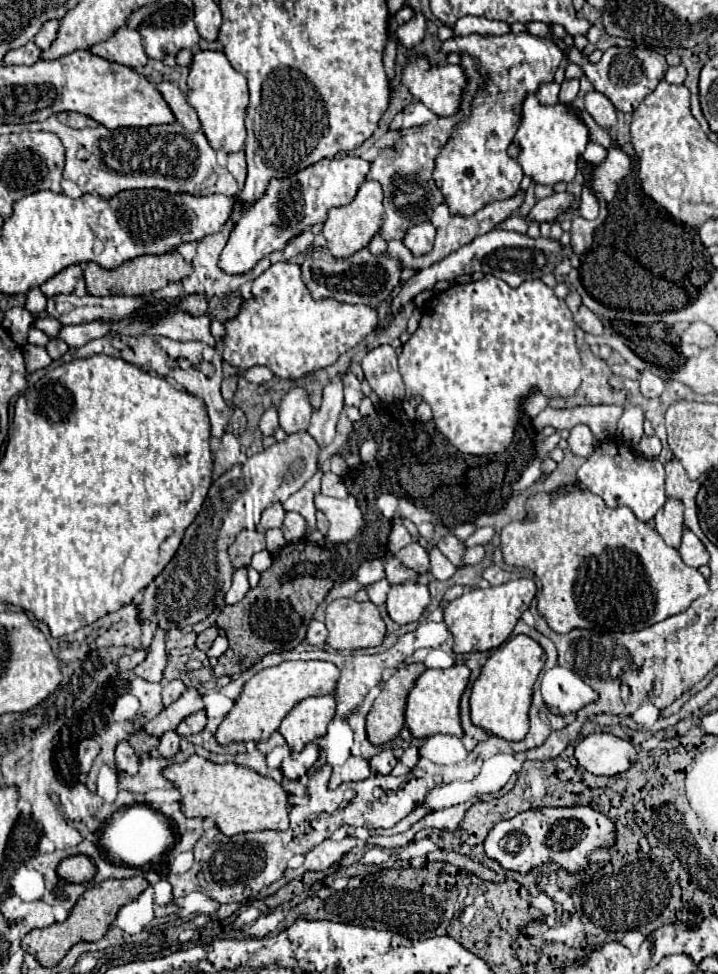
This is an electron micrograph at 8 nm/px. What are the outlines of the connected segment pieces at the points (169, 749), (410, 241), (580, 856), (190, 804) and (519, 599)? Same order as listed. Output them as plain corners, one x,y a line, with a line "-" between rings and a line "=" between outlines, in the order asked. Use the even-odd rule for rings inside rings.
169,730
167,734
161,736
161,744
159,744
159,754
163,758
173,758
177,752
179,752
179,734
175,730
=
421,222
411,226
411,230
407,230
403,244
413,252
413,256
421,256
431,252
433,238
435,238
435,226
431,222
=
589,806
539,808
521,812
511,820
495,824
485,838
485,854
497,860
505,870
515,870
521,874
527,874
531,868
545,862
555,862
567,872
577,872
587,866
587,856
595,848
609,846
613,842
613,822
=
193,754
187,762
183,764
169,764
163,770
163,776
173,782
173,786
181,792
181,810
187,818
213,818
217,828
225,836
235,836
241,832
257,832
257,830
287,830
287,810
289,810
289,800
287,792
283,790
281,784
277,784
273,778
265,778
257,774
255,770
239,764
215,764
211,760
205,760
197,754
=
517,578
501,586
491,588
473,588
465,592
461,598
453,600
445,608
445,626
453,634
453,652
465,654
465,652
485,652
491,648
499,648
513,632
517,620
521,618
521,612
529,608
531,600
535,598
537,586
533,580

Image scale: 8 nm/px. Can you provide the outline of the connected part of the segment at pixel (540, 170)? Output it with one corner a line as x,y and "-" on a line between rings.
529,94
523,102
523,122
515,134
515,144
519,146
519,158
523,172
533,178
535,184
557,184
571,182
577,174
577,160
589,142
589,130
579,118
579,108
575,104
557,102
553,106
543,106

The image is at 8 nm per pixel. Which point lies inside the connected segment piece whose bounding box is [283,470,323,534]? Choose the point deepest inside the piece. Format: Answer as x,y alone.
301,502

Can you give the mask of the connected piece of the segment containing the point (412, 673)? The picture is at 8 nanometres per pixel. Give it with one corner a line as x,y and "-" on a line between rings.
407,664
381,684
381,694
367,714
367,738
371,744
381,746
393,740
405,724
405,698
413,682
425,670
423,664

